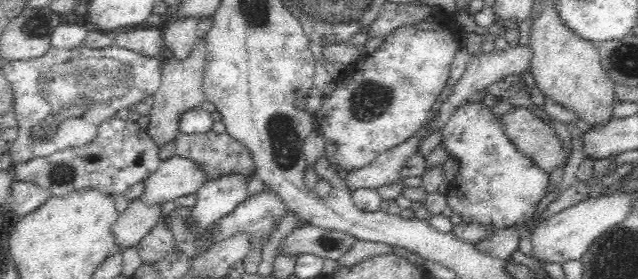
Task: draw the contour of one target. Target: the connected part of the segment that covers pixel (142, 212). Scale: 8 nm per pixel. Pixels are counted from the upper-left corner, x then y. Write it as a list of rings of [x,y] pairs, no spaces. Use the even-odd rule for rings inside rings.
[[[141,197],[132,200],[127,208],[119,213],[112,226],[116,245],[128,248],[137,245],[140,240],[150,235],[156,222],[163,213],[161,204],[146,205]]]

